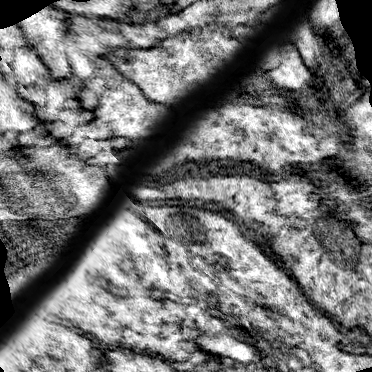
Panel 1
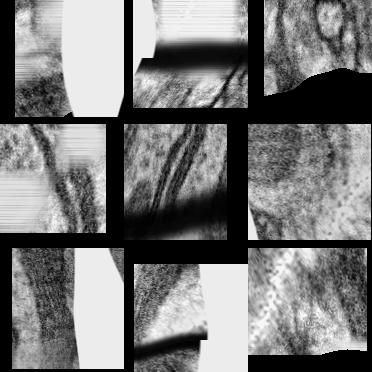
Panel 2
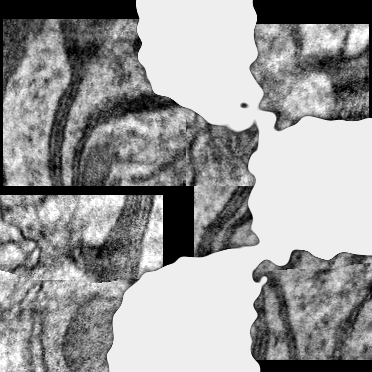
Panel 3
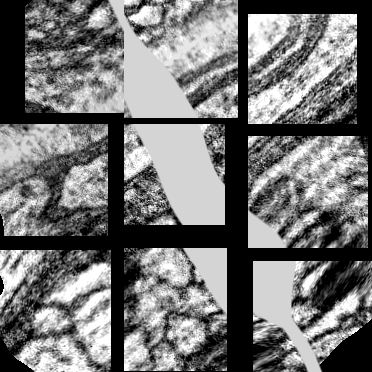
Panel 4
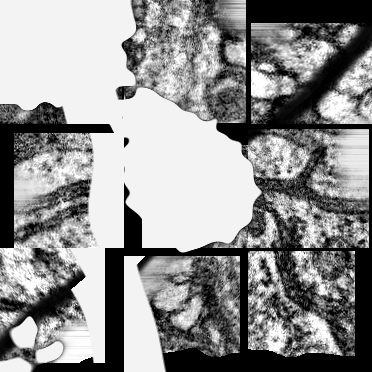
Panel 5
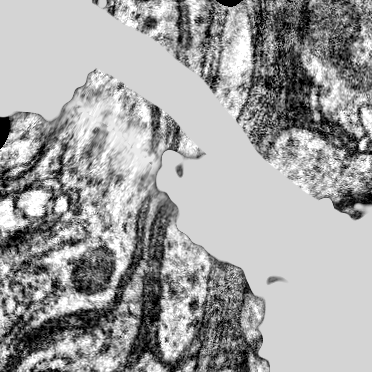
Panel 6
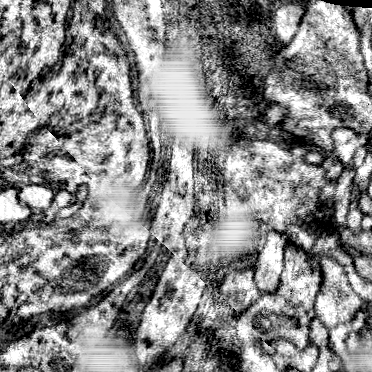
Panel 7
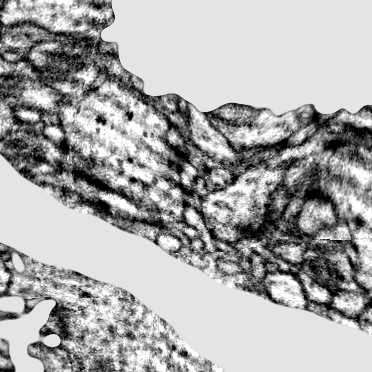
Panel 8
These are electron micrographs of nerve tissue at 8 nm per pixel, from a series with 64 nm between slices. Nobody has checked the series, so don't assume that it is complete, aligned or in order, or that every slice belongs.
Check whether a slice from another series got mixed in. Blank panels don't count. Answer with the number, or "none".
8

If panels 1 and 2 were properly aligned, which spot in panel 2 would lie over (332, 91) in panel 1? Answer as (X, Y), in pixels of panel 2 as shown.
(361, 304)

